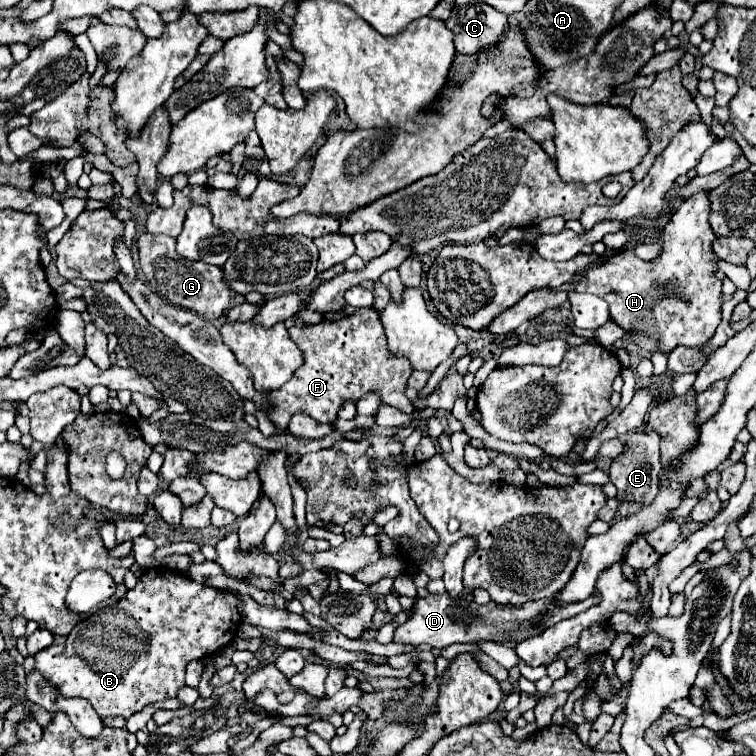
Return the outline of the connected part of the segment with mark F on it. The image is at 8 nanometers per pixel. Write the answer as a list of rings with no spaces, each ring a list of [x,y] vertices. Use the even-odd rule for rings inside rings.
[[[372,307],[358,309],[354,315],[348,315],[340,321],[322,321],[312,327],[294,325],[288,331],[292,341],[304,353],[304,365],[284,387],[268,395],[268,407],[258,407],[258,411],[264,413],[280,433],[288,431],[288,423],[294,413],[304,413],[318,423],[332,425],[336,421],[338,409],[344,403],[348,401],[358,403],[366,393],[380,393],[384,405],[396,407],[402,413],[412,415],[414,405],[406,397],[408,377],[412,375],[412,367],[408,359],[396,359],[388,355],[380,315]],[[348,391],[350,391],[350,399],[346,397]]]

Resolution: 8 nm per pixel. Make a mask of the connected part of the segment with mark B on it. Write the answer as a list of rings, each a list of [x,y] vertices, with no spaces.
[[[168,567],[148,569],[140,575],[134,589],[116,605],[98,609],[88,619],[80,621],[64,645],[50,645],[34,655],[36,669],[50,681],[50,685],[64,697],[82,697],[92,703],[100,717],[130,717],[142,711],[146,705],[176,697],[178,689],[184,687],[186,665],[194,659],[214,655],[224,643],[230,643],[236,627],[238,599],[230,591],[220,591],[184,577]]]

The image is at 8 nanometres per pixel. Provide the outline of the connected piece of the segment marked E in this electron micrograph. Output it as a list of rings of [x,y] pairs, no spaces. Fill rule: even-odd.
[[[642,427],[626,439],[626,451],[618,459],[614,459],[614,463],[610,467],[610,479],[618,489],[616,499],[620,503],[628,501],[628,503],[644,505],[644,501],[646,501],[646,505],[652,505],[652,501],[658,493],[658,473],[662,469],[658,439],[660,439],[660,435],[656,435],[650,427]]]

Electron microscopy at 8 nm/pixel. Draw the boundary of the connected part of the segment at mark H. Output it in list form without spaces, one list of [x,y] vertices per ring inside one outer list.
[[[708,191],[686,197],[662,229],[664,251],[656,261],[634,261],[634,251],[624,249],[604,263],[586,269],[576,285],[578,293],[592,293],[608,301],[612,319],[628,333],[636,333],[636,343],[644,357],[650,357],[654,351],[670,353],[676,345],[704,347],[722,319],[722,281],[712,275],[716,271],[714,261],[718,259],[712,253],[716,235],[708,223],[708,215]]]

